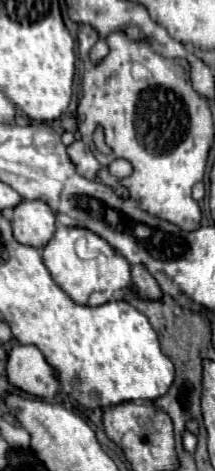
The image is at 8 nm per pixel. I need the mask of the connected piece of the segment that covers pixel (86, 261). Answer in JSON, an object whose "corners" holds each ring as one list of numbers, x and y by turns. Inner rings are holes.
{"corners":[[59,226,51,242,41,250,43,262,51,272,57,286,77,304,83,306,101,306,113,298,115,292,125,290,131,284,131,268,129,262,101,236,87,228,77,226],[77,240,87,240,87,246,75,250]]}

